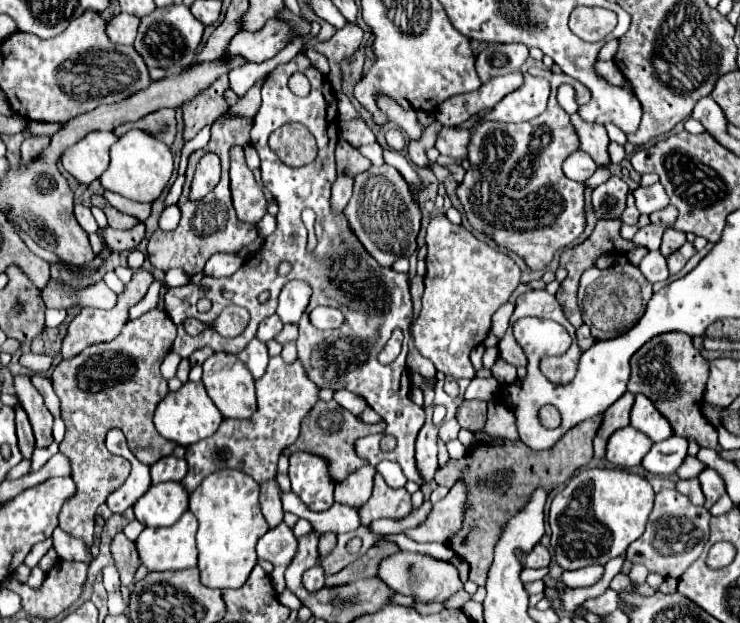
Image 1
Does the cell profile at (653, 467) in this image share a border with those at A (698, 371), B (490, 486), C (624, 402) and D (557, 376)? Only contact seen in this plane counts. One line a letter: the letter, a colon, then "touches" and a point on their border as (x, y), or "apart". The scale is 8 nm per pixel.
A: touches (681, 436)
B: apart
C: apart
D: apart

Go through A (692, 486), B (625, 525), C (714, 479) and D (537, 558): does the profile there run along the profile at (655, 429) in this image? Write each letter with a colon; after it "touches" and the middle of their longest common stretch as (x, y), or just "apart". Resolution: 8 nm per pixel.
A: apart
B: apart
C: apart
D: apart

